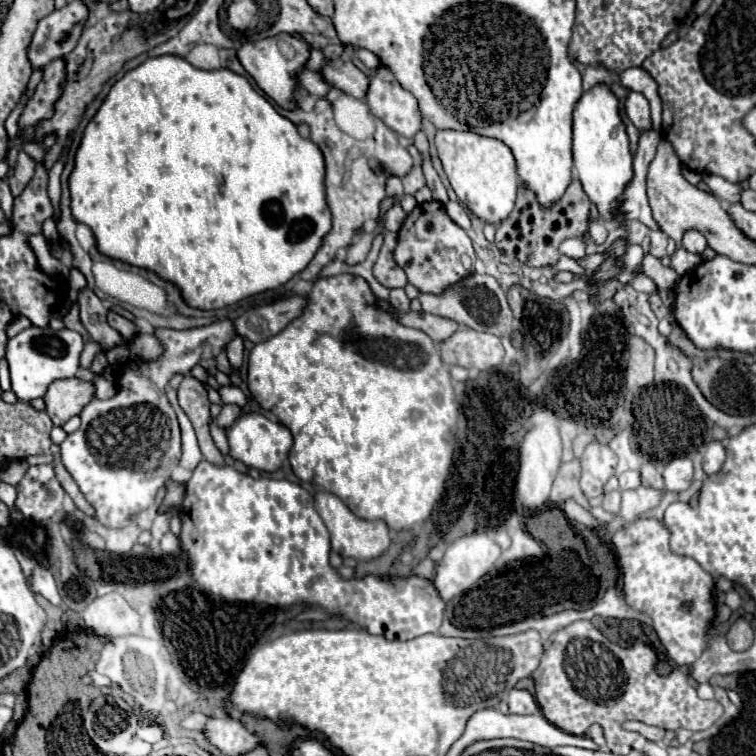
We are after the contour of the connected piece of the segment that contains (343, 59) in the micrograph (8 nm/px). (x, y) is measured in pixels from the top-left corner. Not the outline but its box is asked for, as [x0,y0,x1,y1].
[321,51,369,99]

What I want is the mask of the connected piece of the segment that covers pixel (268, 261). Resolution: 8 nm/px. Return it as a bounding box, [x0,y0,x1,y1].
[69,55,331,309]

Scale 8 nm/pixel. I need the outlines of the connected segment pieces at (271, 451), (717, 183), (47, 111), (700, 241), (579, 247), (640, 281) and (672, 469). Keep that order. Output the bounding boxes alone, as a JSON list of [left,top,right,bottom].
[[227,413,293,473],[703,177,741,203],[19,59,65,127],[683,229,707,255],[561,237,587,259],[633,273,657,293],[663,457,693,493]]

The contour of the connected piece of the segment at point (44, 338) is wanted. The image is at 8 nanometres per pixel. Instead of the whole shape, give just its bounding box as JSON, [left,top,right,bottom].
[7,327,85,401]

